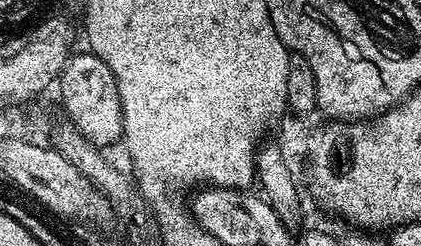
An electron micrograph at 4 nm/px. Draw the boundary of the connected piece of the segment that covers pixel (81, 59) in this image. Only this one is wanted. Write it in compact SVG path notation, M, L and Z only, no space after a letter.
M89 51L75 52L63 67L57 84L62 85L62 105L70 116L69 124L81 130L84 139L99 147L123 140L122 104L118 84L104 59Z

